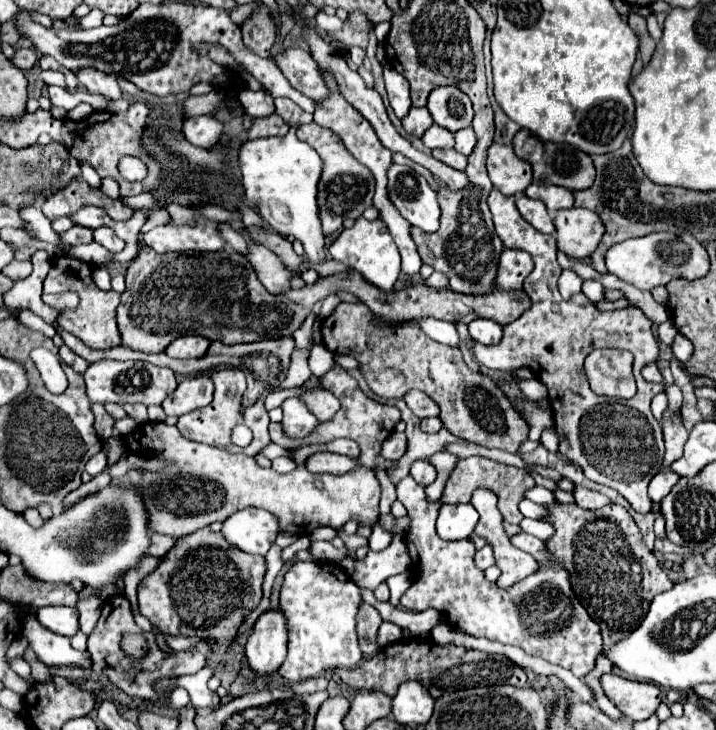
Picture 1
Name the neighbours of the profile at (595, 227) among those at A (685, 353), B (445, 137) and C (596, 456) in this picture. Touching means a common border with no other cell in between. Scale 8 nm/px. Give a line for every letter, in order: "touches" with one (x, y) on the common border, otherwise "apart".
A: apart
B: apart
C: touches (556, 242)

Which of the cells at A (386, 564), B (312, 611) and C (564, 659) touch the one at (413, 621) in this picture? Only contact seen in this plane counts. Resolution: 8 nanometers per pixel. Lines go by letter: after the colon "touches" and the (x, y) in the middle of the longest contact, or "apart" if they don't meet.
A: touches (367, 587)
B: touches (360, 593)
C: touches (421, 610)

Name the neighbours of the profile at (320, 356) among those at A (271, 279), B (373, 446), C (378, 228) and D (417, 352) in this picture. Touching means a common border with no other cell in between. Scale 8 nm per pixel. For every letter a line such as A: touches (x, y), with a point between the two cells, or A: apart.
A: apart
B: touches (326, 371)
C: apart
D: touches (327, 348)

